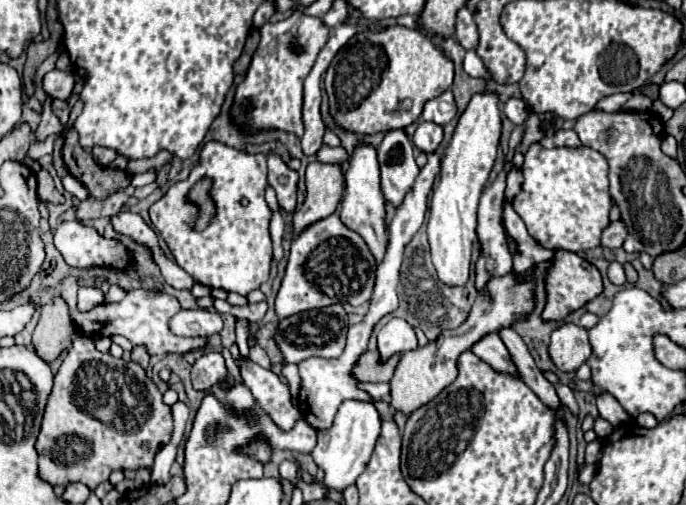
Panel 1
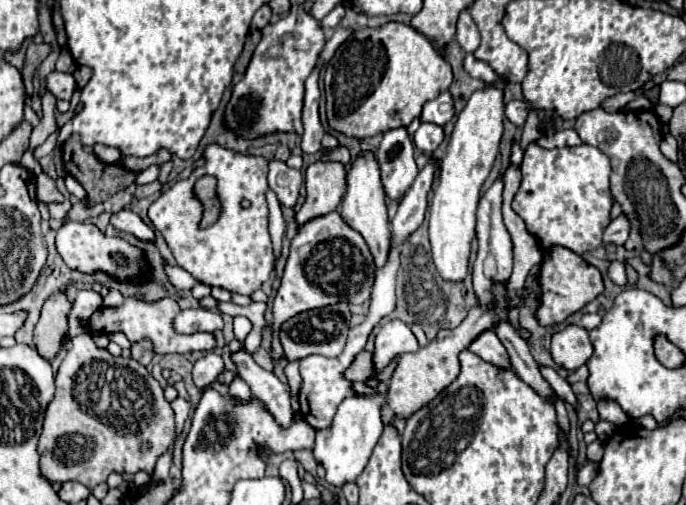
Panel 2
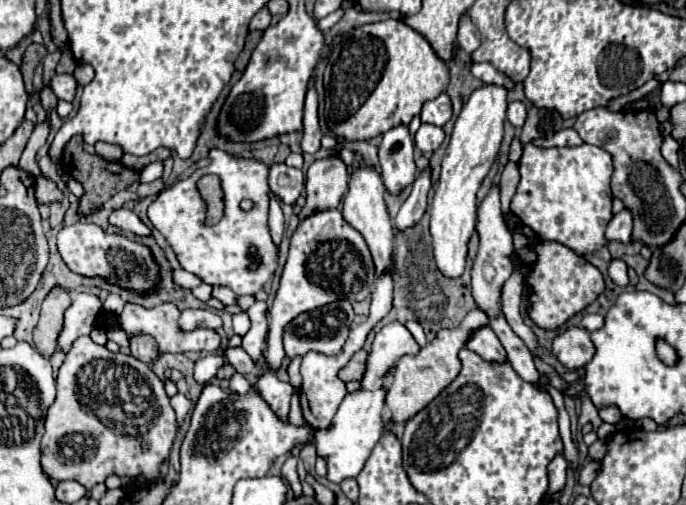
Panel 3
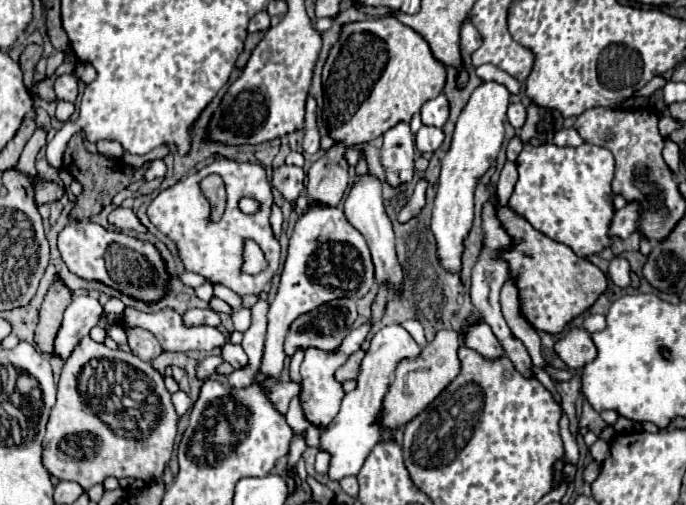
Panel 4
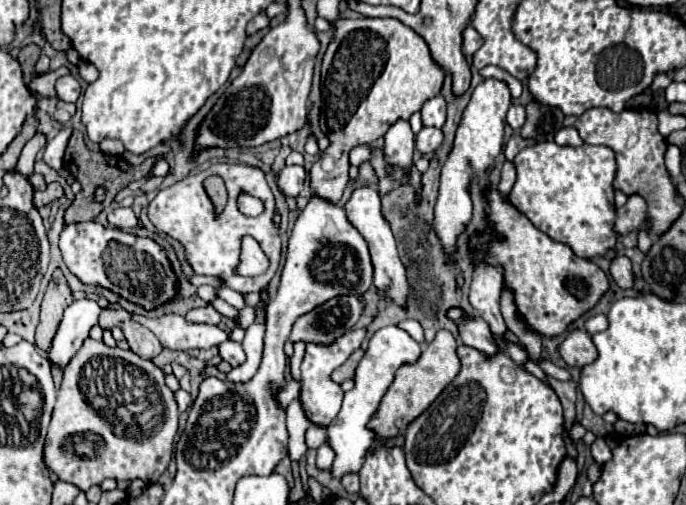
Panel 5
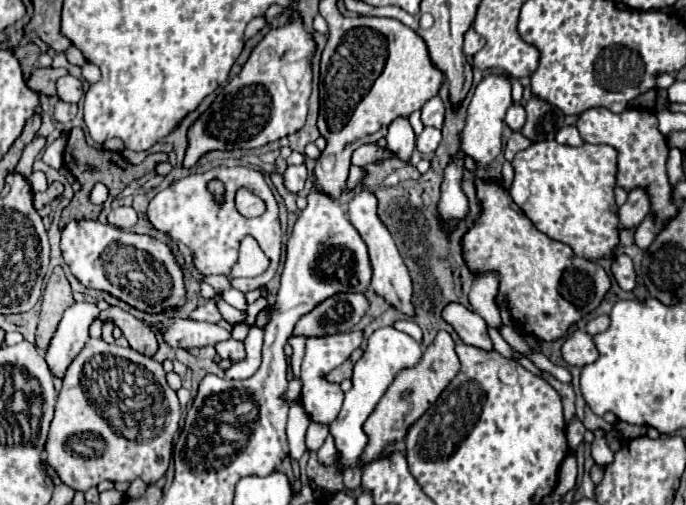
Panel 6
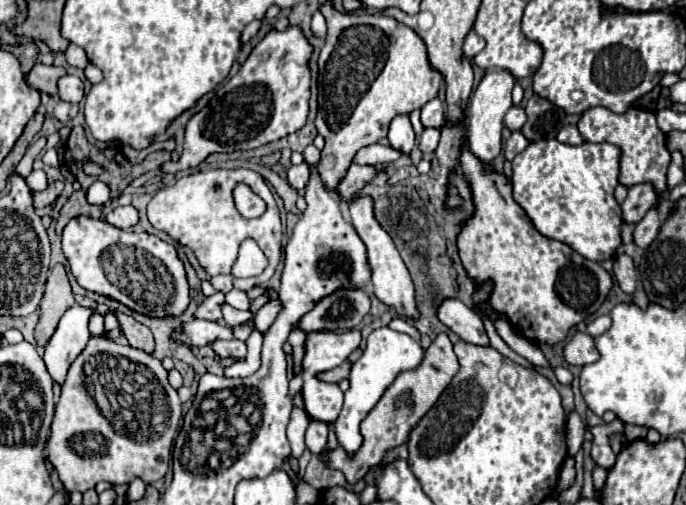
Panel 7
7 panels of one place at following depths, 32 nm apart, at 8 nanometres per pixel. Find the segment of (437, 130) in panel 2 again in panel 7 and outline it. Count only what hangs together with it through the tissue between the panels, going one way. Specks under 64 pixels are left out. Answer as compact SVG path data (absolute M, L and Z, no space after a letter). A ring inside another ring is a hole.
M424 128L424 132L420 134L420 150L424 154L432 154L438 146L438 138L440 138L438 128Z

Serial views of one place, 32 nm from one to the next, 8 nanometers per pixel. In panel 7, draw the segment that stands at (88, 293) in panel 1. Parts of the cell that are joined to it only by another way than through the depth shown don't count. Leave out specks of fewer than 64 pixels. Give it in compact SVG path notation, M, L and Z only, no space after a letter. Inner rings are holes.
M80 304L68 308L66 314L60 318L60 324L52 334L50 342L46 344L44 364L58 386L64 384L64 376L68 374L70 364L76 360L76 356L86 348L90 340L88 332L90 314L92 310Z

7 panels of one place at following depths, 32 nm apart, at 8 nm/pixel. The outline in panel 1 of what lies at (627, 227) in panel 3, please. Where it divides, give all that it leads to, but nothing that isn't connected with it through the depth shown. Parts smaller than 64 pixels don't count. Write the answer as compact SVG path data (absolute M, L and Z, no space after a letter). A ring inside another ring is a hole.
M622 220L610 222L610 226L602 232L602 246L604 248L620 248L624 242L624 236L628 236L626 224Z

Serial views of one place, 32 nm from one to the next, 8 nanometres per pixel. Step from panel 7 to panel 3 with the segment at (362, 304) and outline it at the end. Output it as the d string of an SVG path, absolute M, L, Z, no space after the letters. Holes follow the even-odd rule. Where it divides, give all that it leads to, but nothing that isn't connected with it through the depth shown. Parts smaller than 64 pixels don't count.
M338 300L338 302L326 304L324 308L316 308L312 312L296 316L284 330L286 356L288 358L294 358L296 354L304 356L310 350L316 350L316 352L322 352L322 354L328 354L328 356L338 354L342 350L346 336L348 336L348 330L350 330L354 316L356 316L356 312L354 312L350 300Z

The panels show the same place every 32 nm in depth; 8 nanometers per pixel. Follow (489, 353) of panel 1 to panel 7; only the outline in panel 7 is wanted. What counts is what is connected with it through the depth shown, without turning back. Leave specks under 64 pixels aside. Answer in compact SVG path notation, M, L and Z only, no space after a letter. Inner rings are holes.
M450 296L448 300L440 302L438 320L444 326L448 326L452 332L456 332L464 342L478 344L478 346L490 344L482 320L462 300L456 300L456 296Z

